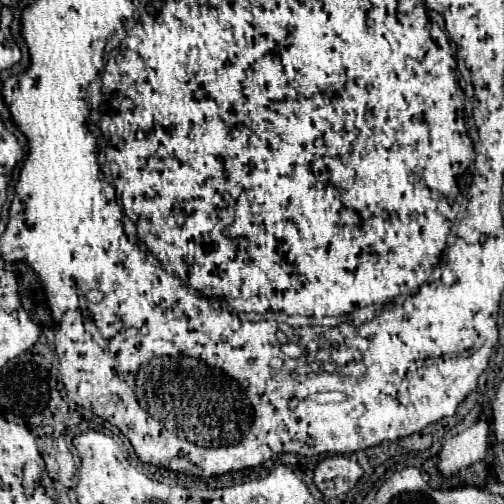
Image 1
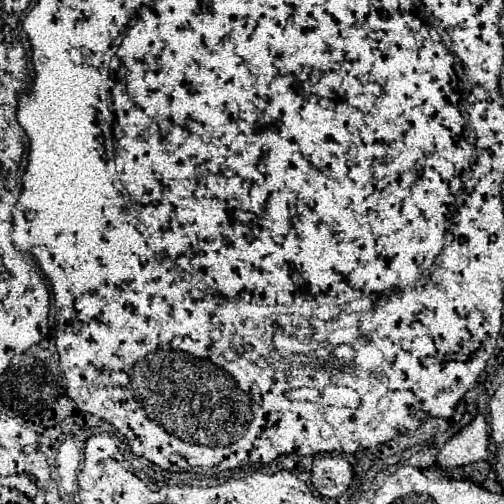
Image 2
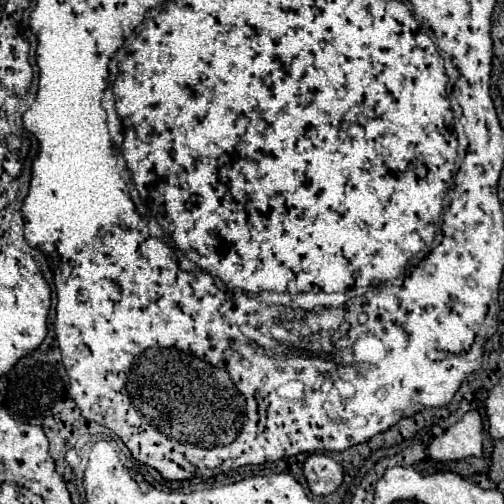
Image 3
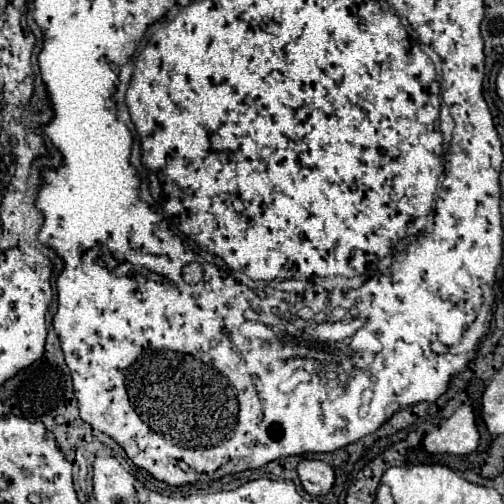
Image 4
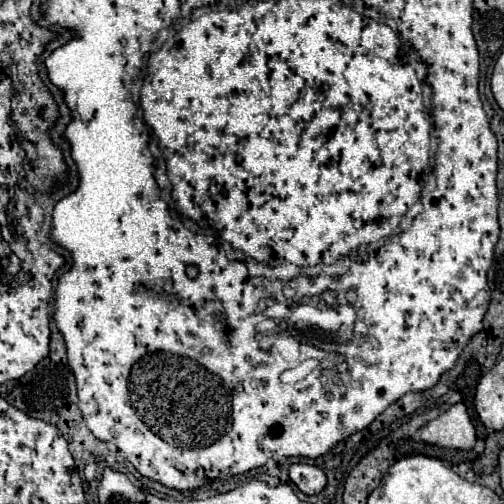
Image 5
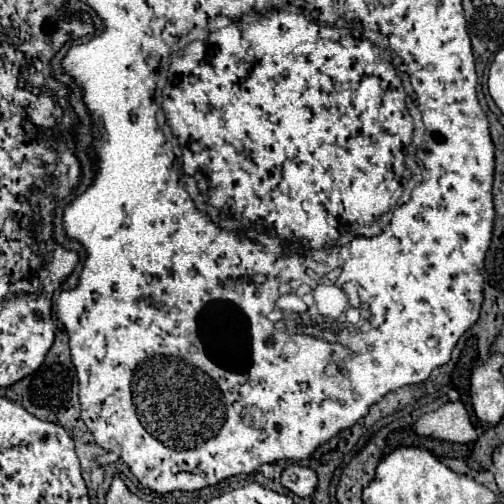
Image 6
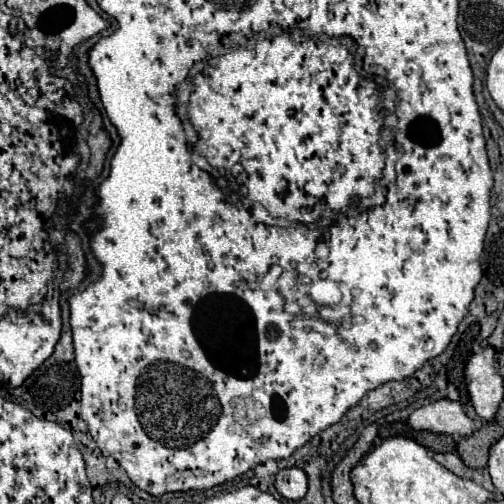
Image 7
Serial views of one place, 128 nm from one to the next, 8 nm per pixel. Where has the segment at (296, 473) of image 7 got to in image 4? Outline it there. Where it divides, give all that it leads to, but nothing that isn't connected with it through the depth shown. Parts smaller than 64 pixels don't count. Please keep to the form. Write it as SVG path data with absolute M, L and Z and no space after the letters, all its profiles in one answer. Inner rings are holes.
M302 460L298 464L298 476L304 490L312 496L328 494L334 484L334 470L322 460Z

